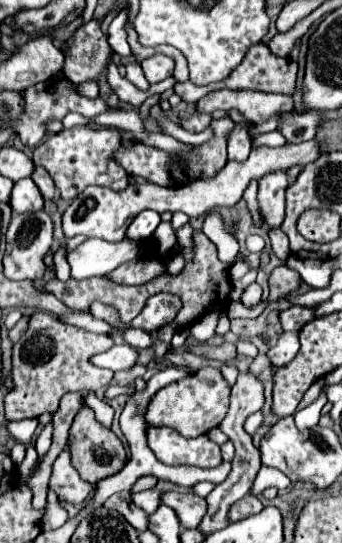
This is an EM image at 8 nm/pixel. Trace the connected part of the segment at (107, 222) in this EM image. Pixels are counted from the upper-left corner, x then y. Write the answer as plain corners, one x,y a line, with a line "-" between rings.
317,140
299,142
299,144
285,144
281,148
253,146
251,154
245,162
227,162
217,178
205,178
205,180
185,184
185,186
163,188
163,186
157,186
151,182
135,182
135,184
129,184
121,192
115,192
109,188
99,188
99,186
89,186
63,212
63,232
67,238
73,238
75,234
85,234
89,238
101,238
101,240
117,242
125,236
125,230
131,224
131,220
143,210
155,210
159,214
185,212
189,218
199,218
199,216
205,216
207,212
213,212
221,206
227,206
227,208
235,206
241,200
247,184
253,178
259,180
263,174
273,172
273,170
287,170
291,166
305,166
305,164
317,160
319,156
321,156
321,146

